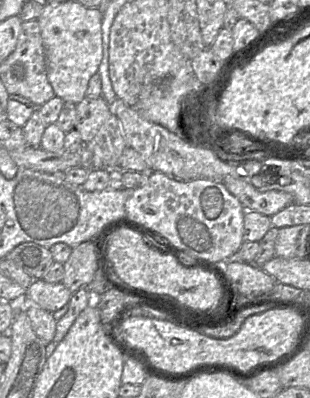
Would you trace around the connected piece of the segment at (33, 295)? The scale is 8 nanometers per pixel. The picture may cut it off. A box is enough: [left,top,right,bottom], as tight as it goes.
[26,279,72,313]

